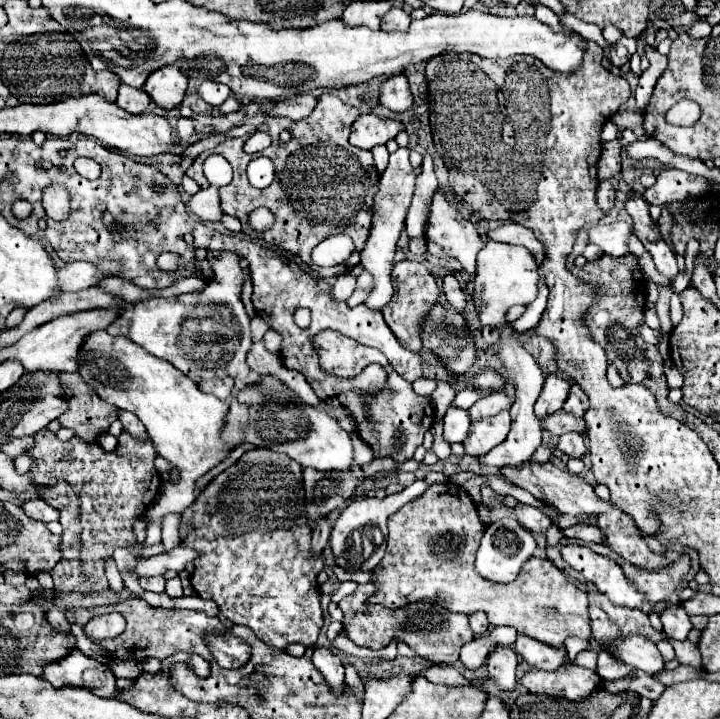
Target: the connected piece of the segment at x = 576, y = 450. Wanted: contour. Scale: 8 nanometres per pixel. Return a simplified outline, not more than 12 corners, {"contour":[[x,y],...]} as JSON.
{"contour":[[575,431],[559,435],[557,449],[565,455],[587,453],[583,435]]}

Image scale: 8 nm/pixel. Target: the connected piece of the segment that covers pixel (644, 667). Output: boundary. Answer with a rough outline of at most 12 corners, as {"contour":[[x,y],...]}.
{"contour":[[641,635],[617,639],[619,657],[655,675],[665,667],[655,643]]}

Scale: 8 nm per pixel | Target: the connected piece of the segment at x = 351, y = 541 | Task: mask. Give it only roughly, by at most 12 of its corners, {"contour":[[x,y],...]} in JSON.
{"contour":[[415,481],[385,499],[343,509],[331,529],[335,563],[373,571],[385,555],[387,517],[427,489]]}

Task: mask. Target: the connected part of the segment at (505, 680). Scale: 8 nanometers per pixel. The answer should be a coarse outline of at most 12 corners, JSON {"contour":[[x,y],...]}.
{"contour":[[495,647],[487,677],[503,691],[517,685],[517,655]]}

